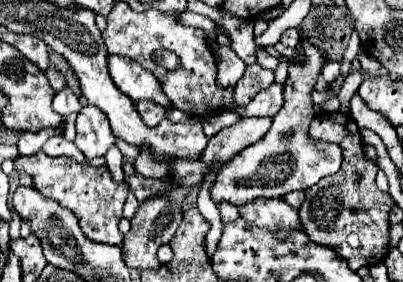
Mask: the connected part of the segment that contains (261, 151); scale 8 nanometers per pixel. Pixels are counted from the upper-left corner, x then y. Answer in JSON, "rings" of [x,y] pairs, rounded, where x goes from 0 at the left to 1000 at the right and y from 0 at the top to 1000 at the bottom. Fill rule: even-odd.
{"rings":[[[747,142],[752,199],[742,213],[717,213],[717,277],[707,291],[702,348],[707,369],[697,397],[677,418],[667,468],[638,504],[603,525],[583,560],[553,582],[538,610],[524,695],[533,716],[563,709],[583,730],[608,723],[638,695],[697,702],[727,674],[757,674],[787,652],[797,631],[821,624],[846,589],[846,525],[816,504],[782,504],[767,489],[767,440],[787,411],[777,390],[772,333],[782,319],[797,241],[816,213],[801,184],[767,142]]]}

